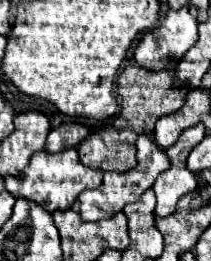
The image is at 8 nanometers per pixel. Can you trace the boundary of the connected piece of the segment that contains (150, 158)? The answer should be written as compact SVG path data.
M140 134L138 140L136 140L136 148L138 148L138 164L136 164L136 168L132 168L130 172L124 172L124 174L104 174L104 180L102 180L100 188L92 188L92 190L80 194L78 212L80 212L84 222L104 220L104 218L120 212L126 204L136 202L144 194L144 190L154 184L158 174L170 168L166 152L156 146L156 140L154 140L152 134Z

